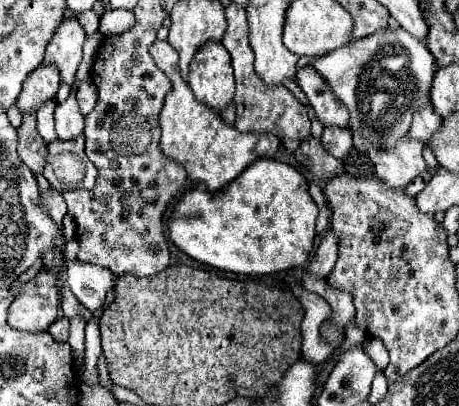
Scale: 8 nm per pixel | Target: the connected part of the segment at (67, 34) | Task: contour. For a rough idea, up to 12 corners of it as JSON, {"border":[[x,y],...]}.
{"border":[[77,16],[55,30],[45,64],[59,68],[65,84],[73,82],[81,62],[85,30]]}

